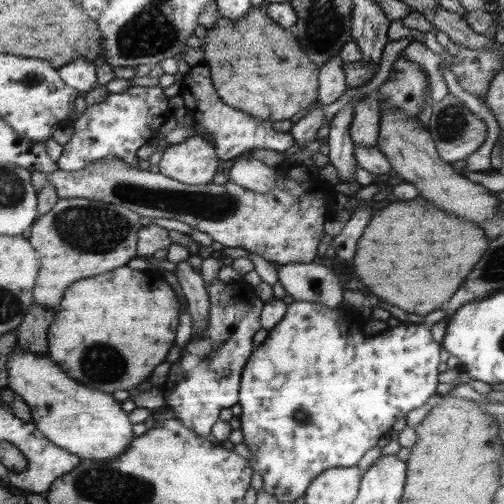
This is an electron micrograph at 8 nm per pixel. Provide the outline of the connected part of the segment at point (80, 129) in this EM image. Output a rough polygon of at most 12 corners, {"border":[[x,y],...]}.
{"border":[[160,85],[88,106],[56,163],[75,172],[134,152],[166,122]]}

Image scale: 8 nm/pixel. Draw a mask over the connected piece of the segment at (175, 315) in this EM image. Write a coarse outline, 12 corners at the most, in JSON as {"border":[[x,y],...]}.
{"border":[[164,270],[80,280],[50,358],[110,395],[152,380],[188,301]]}

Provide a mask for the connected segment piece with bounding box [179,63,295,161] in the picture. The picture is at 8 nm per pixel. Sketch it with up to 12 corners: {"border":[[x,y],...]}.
{"border":[[212,68],[181,80],[193,123],[210,134],[220,160],[244,152],[284,153],[295,144],[271,121],[224,104]]}

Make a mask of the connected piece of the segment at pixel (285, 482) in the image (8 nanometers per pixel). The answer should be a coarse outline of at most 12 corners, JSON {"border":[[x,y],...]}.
{"border":[[295,300],[239,420],[279,501],[438,386],[424,323]]}

